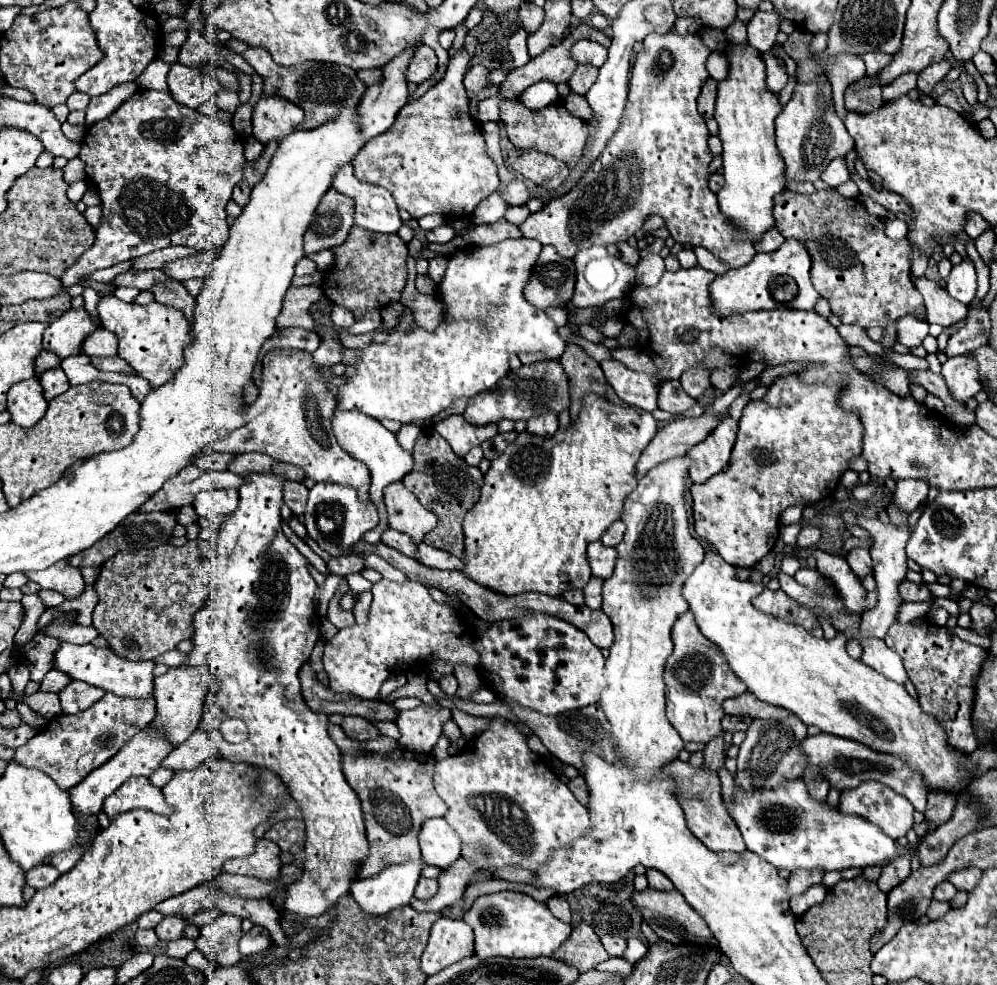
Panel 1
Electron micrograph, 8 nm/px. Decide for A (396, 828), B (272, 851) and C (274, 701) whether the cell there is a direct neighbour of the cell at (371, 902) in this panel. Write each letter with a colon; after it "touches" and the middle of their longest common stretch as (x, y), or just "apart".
A: touches (386, 866)
B: apart
C: touches (350, 884)

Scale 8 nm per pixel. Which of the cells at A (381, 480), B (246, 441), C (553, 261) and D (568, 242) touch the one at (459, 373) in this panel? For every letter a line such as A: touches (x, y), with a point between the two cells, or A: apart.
A: touches (360, 413)
B: touches (334, 400)
C: touches (530, 272)
D: touches (533, 239)

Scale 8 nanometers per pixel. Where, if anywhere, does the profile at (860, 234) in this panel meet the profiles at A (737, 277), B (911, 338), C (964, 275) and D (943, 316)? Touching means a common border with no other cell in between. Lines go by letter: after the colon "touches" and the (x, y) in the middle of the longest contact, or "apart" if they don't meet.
A: touches (810, 263)
B: touches (903, 315)
C: apart
D: touches (918, 291)

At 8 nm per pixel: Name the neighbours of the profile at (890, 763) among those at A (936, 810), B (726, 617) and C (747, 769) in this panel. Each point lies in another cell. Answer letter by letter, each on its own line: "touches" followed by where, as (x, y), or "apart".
A: touches (926, 801)
B: touches (882, 751)
C: touches (804, 751)

